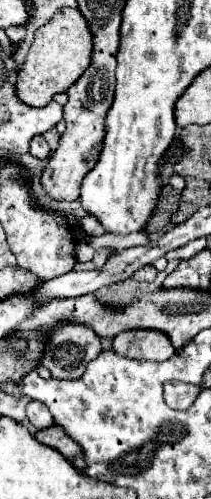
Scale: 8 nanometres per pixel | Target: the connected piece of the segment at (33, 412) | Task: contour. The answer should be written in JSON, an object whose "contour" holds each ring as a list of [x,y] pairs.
{"contour":[[[29,401],[27,419],[31,421],[31,425],[35,429],[45,429],[45,427],[51,427],[55,423],[51,413],[49,413],[49,409],[45,409],[45,405],[39,403],[39,401]]]}

